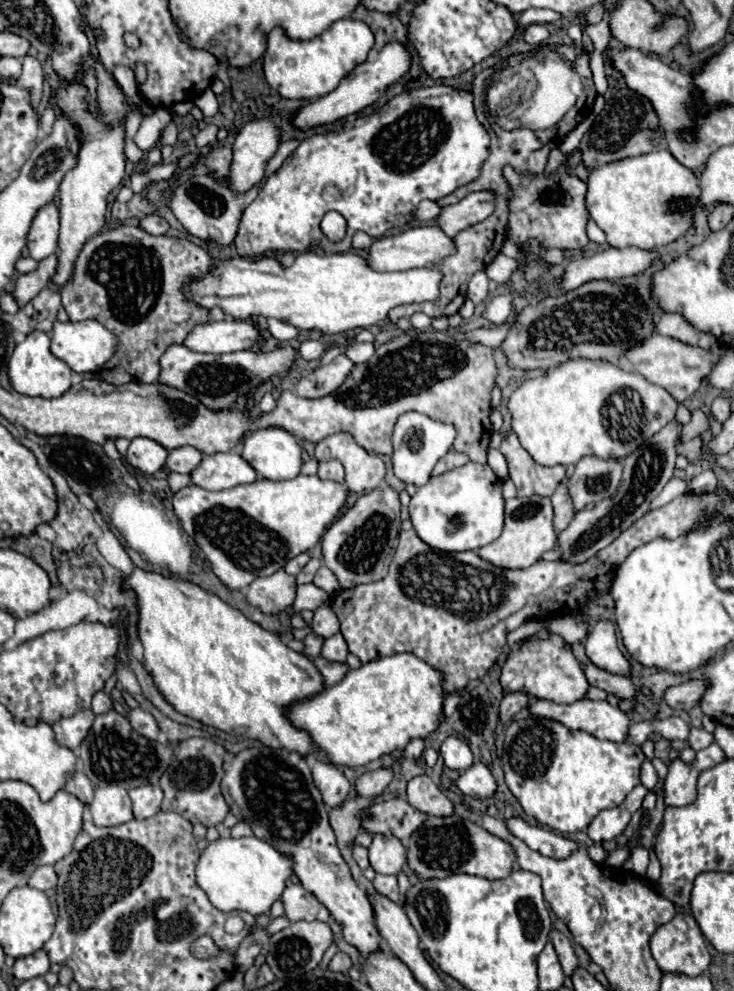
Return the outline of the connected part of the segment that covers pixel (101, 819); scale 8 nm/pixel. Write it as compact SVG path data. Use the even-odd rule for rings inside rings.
M98 787L88 807L98 827L114 827L134 819L132 801L122 787Z

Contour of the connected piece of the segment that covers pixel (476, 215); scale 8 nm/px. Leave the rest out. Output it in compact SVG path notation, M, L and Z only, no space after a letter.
M480 191L470 193L456 205L448 205L440 211L438 225L444 229L446 235L454 237L458 231L484 221L492 215L496 205L496 193L494 191Z

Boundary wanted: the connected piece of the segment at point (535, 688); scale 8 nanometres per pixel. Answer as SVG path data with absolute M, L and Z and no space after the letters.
M552 635L548 641L528 641L518 651L512 651L502 667L500 683L504 693L526 691L538 699L550 699L554 703L574 703L584 699L590 689L580 663L572 651L564 649L564 639L560 635Z

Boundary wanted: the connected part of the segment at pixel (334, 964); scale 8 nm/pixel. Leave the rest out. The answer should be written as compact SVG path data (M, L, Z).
M338 951L338 953L332 957L332 961L330 961L330 971L348 973L350 967L352 967L352 959L350 959L346 953L342 953L342 951Z

